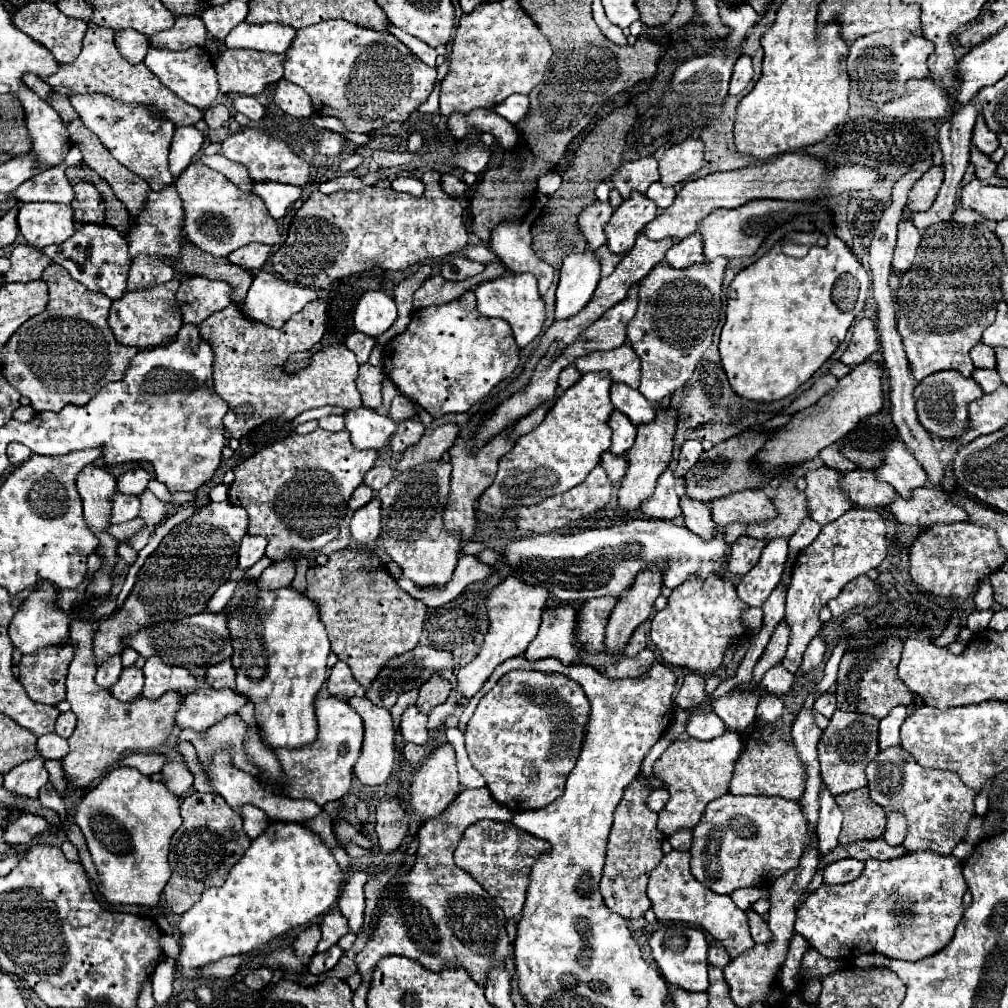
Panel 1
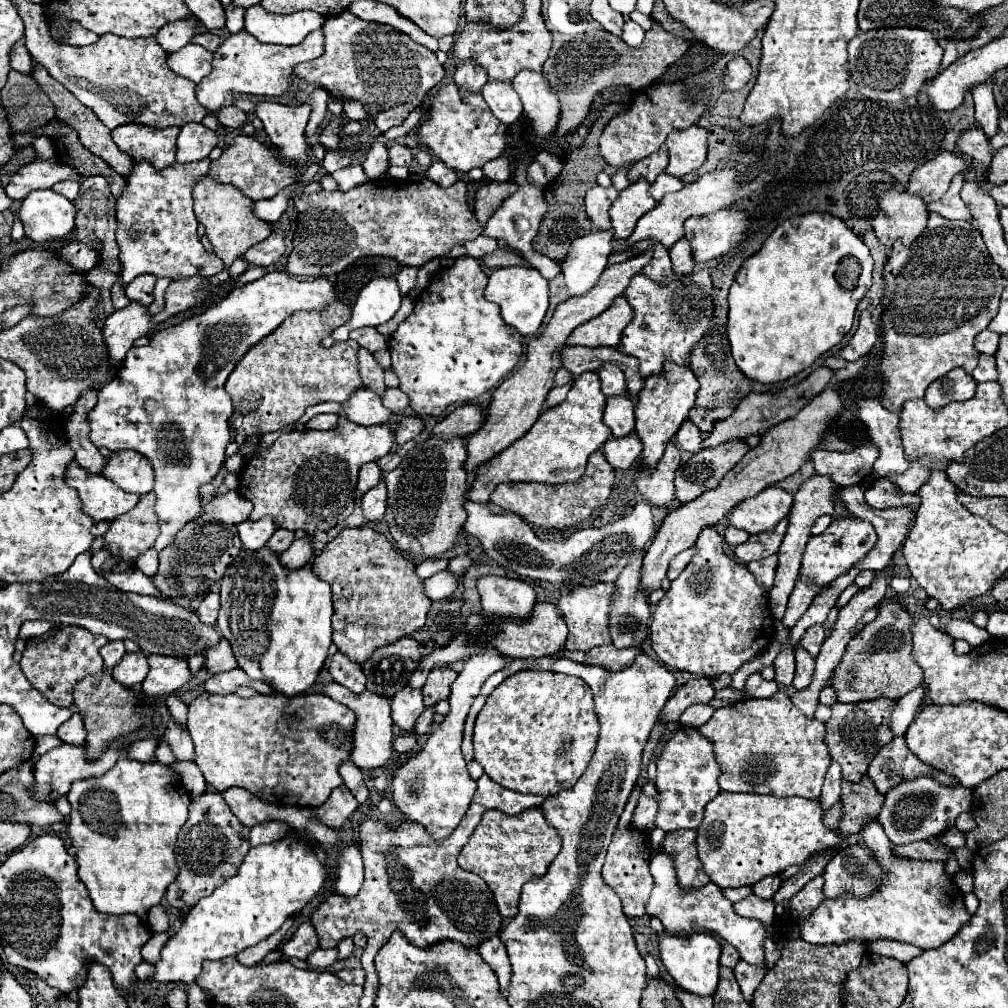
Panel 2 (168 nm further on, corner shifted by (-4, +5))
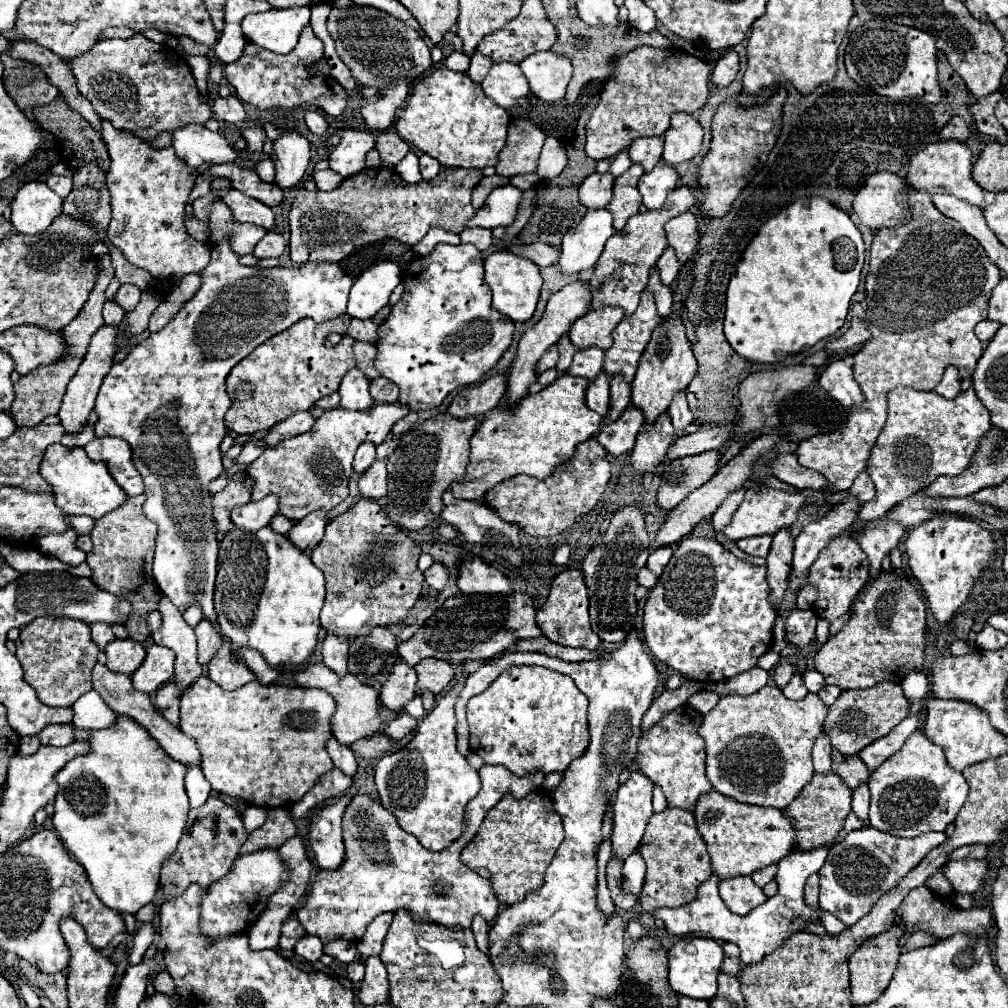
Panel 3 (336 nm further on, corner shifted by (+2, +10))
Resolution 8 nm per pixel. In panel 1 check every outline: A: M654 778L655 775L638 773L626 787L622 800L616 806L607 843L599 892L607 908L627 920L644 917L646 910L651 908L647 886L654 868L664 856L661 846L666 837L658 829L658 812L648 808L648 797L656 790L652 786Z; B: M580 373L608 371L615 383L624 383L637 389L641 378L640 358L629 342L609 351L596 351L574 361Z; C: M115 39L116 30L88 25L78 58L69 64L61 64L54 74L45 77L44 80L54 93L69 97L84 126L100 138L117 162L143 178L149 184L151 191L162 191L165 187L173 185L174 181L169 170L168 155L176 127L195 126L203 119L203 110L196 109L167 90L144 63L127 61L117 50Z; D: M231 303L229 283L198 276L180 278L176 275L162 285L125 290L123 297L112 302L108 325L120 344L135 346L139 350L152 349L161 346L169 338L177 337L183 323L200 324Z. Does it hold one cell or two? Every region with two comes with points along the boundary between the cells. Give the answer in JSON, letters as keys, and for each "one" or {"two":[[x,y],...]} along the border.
{"A":"one","B":"one","C":{"two":[[69,97],[74,93],[101,92],[115,100],[144,104],[165,116],[176,126]]},"D":{"two":[[181,278],[175,291],[175,297],[183,322]]}}

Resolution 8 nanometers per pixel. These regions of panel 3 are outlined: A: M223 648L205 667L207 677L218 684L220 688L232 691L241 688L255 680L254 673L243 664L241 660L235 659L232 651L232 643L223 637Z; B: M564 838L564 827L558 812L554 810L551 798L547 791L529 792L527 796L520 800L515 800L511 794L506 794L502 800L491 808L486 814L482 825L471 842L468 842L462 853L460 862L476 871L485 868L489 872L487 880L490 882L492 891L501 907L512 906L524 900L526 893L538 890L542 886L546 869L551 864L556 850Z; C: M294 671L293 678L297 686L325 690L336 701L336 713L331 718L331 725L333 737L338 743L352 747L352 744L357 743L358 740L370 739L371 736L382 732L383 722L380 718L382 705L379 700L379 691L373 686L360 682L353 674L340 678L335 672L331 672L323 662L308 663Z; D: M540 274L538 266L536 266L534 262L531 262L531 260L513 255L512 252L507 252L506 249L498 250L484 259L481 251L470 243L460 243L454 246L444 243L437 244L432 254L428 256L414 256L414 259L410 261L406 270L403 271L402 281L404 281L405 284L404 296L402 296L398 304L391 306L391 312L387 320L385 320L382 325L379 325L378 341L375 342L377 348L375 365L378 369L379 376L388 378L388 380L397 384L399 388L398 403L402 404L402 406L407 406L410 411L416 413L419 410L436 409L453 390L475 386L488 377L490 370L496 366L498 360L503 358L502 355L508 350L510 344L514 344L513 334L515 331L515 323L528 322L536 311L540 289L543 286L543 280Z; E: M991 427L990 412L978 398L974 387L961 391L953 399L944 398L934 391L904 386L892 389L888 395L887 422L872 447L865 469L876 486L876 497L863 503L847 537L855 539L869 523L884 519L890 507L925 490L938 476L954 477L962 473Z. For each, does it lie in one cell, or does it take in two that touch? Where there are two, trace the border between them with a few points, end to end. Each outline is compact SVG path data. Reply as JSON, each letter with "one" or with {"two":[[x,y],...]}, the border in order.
{"A":"one","B":"one","C":"one","D":{"two":[[485,259],[483,262],[483,280],[490,291],[490,304],[495,310],[515,322]]},"E":"one"}

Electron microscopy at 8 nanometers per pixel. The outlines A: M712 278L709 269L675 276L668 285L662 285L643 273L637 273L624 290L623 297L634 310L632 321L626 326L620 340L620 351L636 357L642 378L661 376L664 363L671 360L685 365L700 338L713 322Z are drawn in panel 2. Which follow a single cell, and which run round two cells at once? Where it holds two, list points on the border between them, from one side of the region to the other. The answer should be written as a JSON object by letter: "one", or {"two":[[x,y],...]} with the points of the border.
{"A":"one"}

